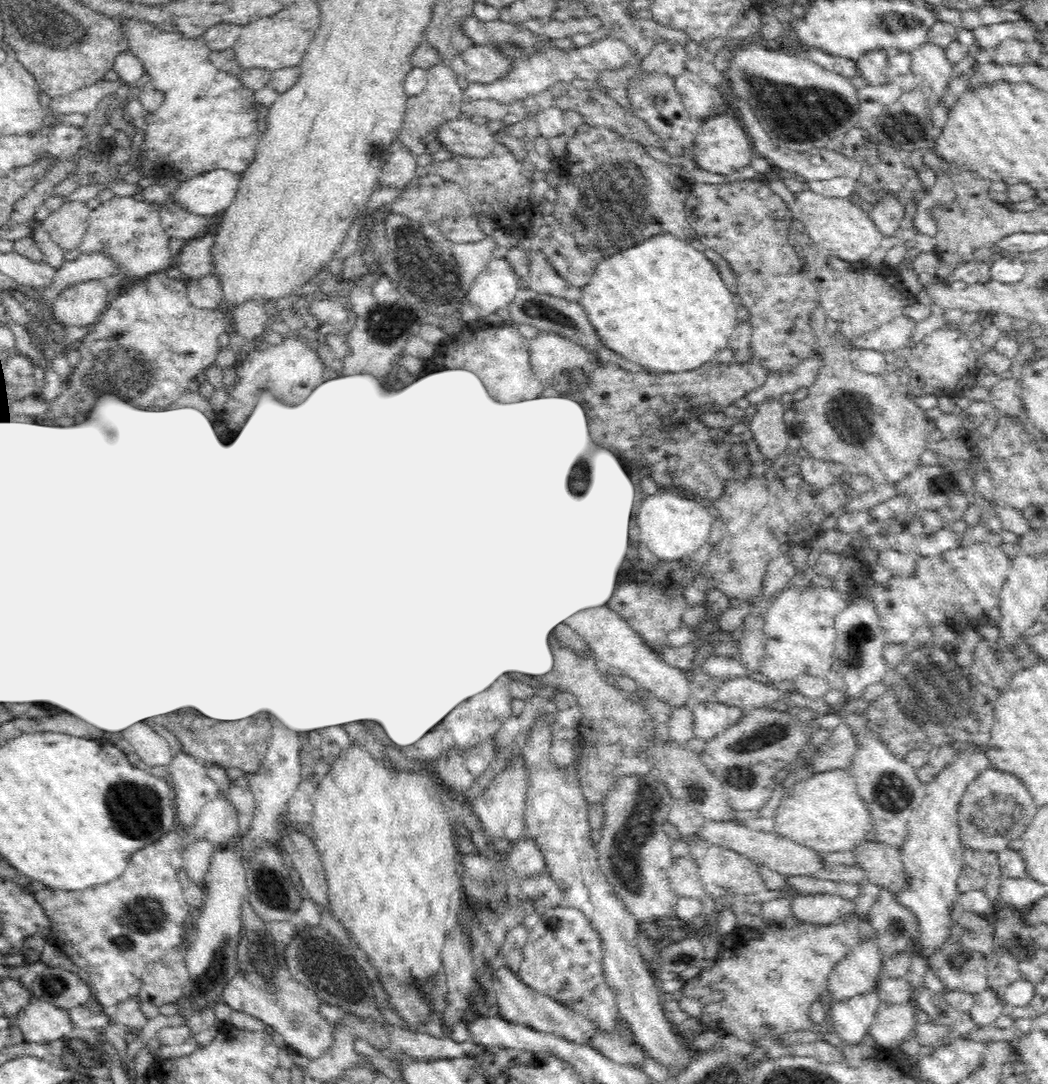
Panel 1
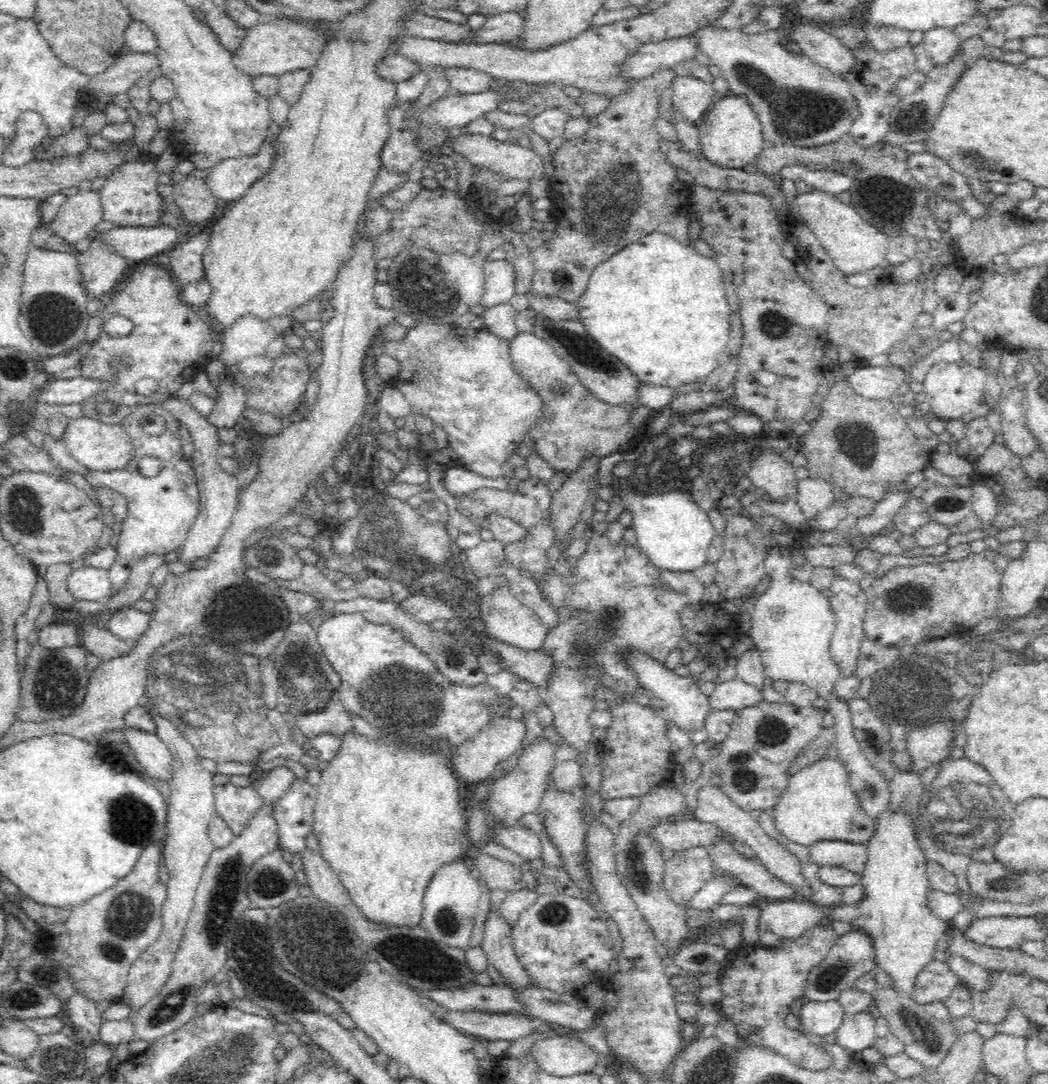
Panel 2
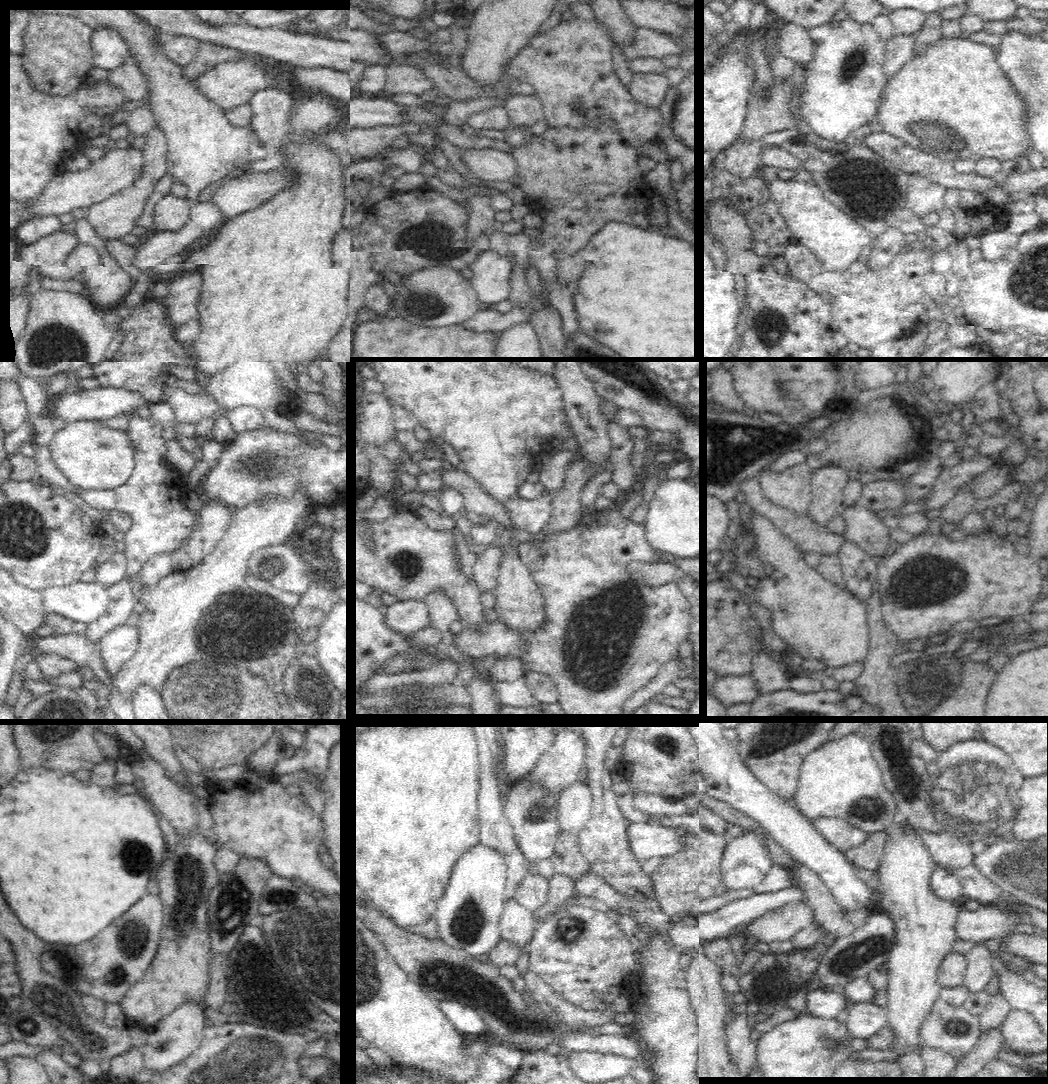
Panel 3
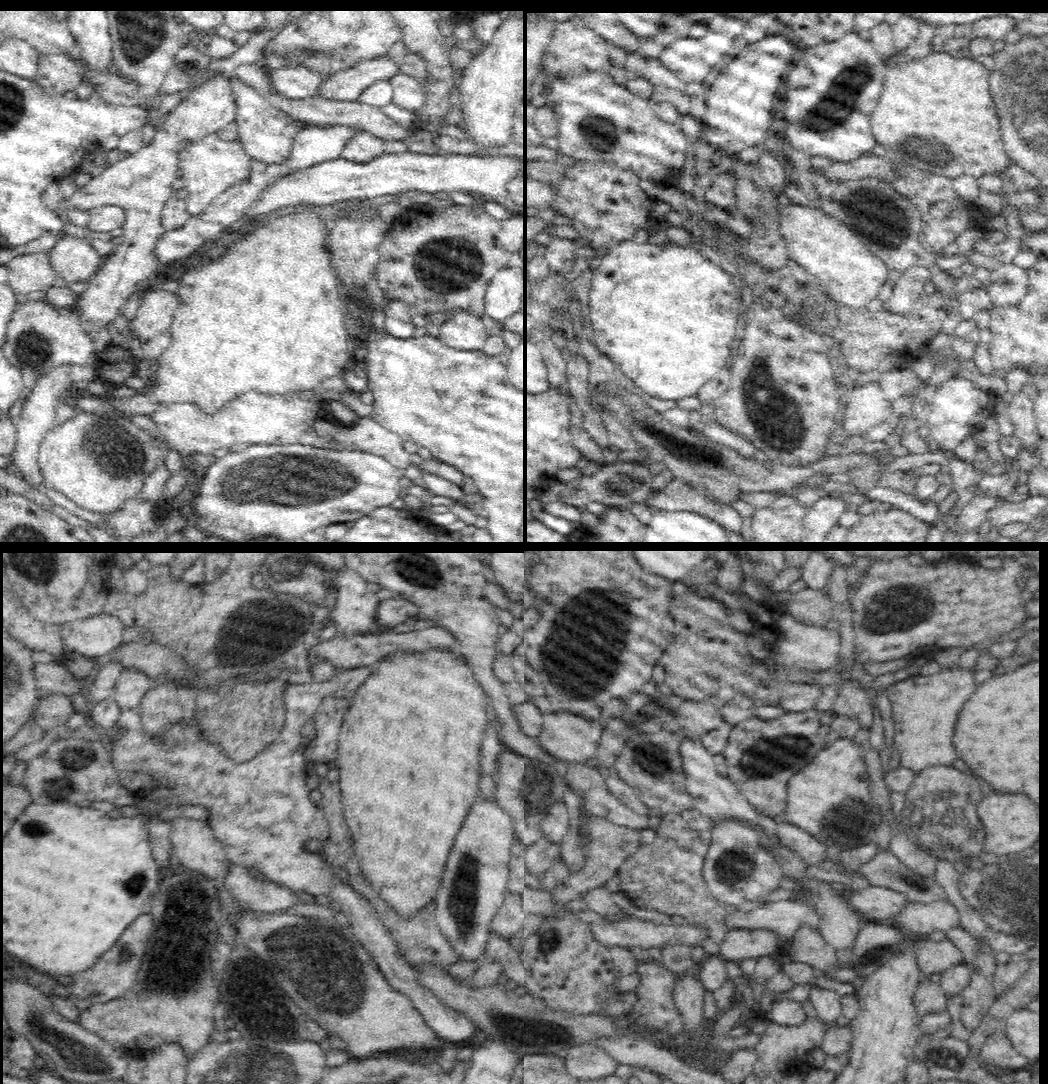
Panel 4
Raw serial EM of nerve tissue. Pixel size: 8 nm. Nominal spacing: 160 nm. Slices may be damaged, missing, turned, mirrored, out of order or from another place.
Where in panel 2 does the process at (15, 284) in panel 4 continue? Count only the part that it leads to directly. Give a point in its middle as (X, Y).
(82, 211)

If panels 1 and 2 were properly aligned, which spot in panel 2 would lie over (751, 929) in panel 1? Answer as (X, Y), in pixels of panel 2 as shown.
(743, 930)

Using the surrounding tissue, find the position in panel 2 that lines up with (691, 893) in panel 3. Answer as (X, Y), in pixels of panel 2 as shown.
(669, 890)

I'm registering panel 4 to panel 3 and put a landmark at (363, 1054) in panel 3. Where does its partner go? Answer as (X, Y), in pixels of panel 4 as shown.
(361, 1069)

